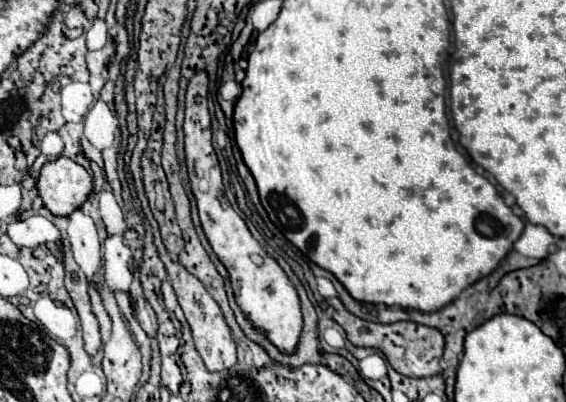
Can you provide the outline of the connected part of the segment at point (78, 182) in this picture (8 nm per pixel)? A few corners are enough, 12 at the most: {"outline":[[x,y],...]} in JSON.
{"outline":[[59,156],[43,164],[37,190],[53,216],[87,200],[93,180]]}

